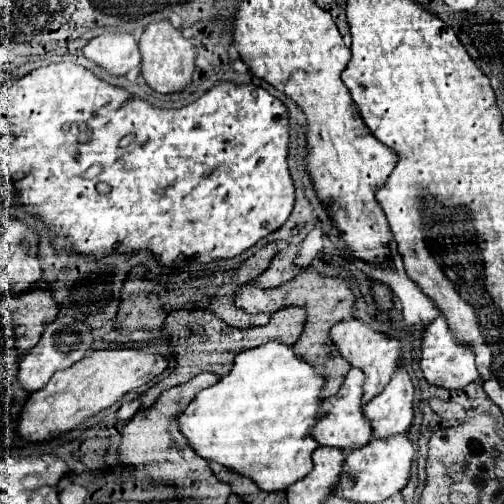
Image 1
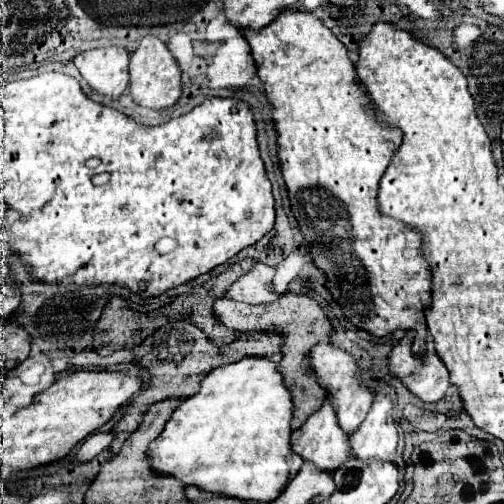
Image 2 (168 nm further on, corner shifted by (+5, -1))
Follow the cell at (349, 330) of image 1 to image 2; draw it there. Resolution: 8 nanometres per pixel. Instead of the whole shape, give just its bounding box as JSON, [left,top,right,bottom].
[310,343,374,435]

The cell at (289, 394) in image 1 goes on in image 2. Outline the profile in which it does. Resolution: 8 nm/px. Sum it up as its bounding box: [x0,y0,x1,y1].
[146,357,304,501]

